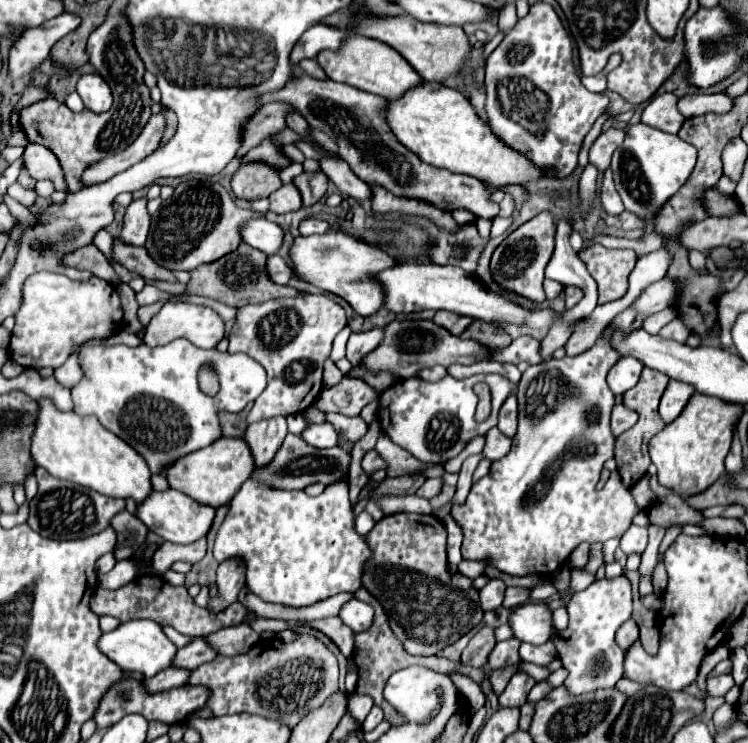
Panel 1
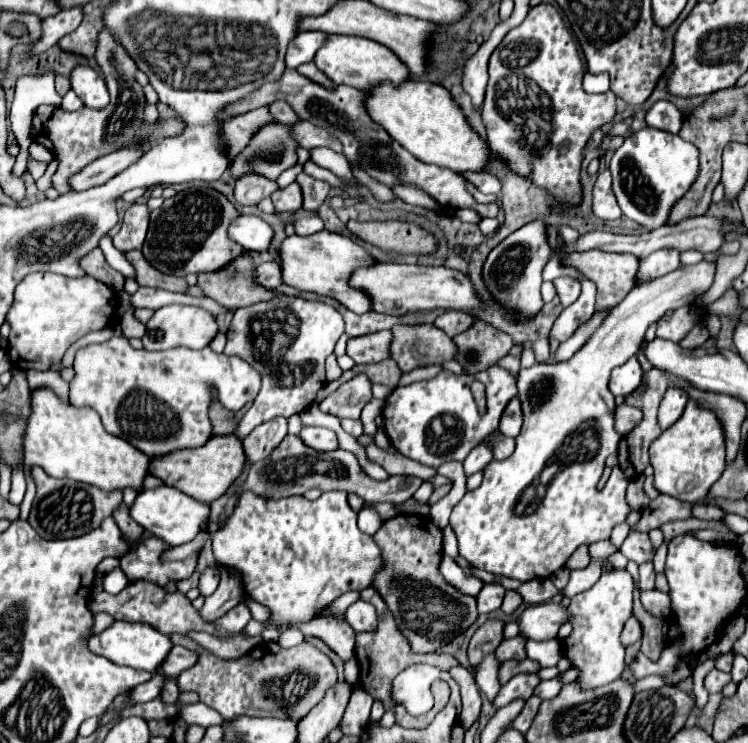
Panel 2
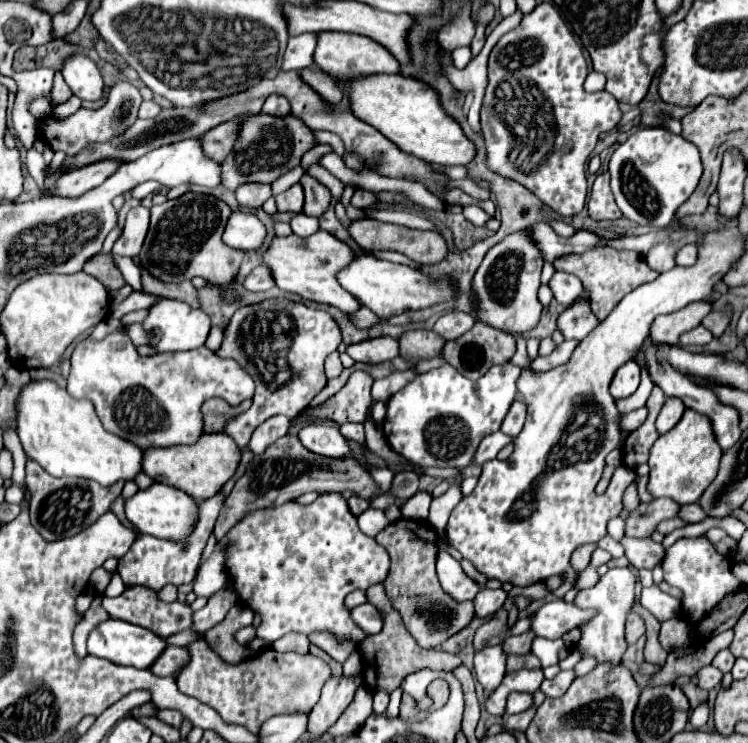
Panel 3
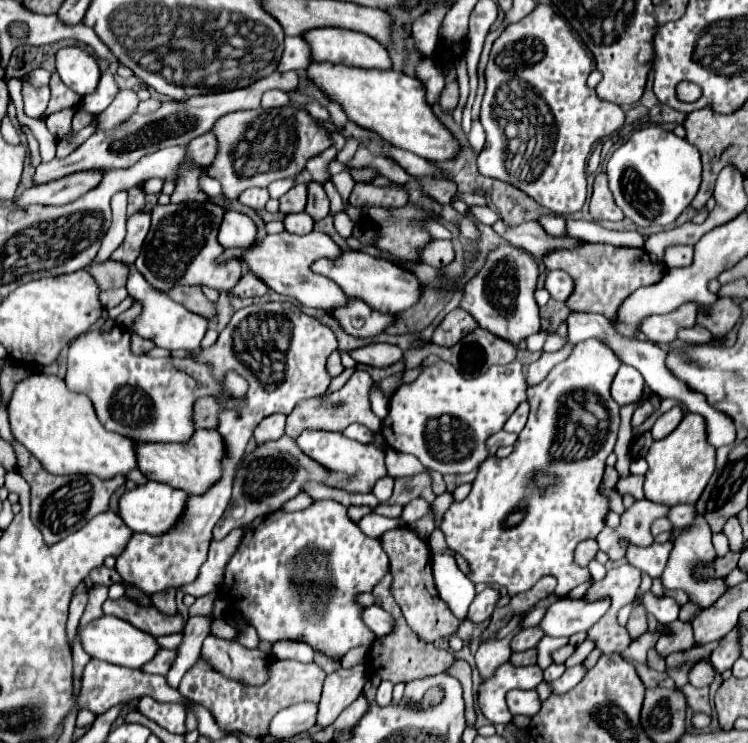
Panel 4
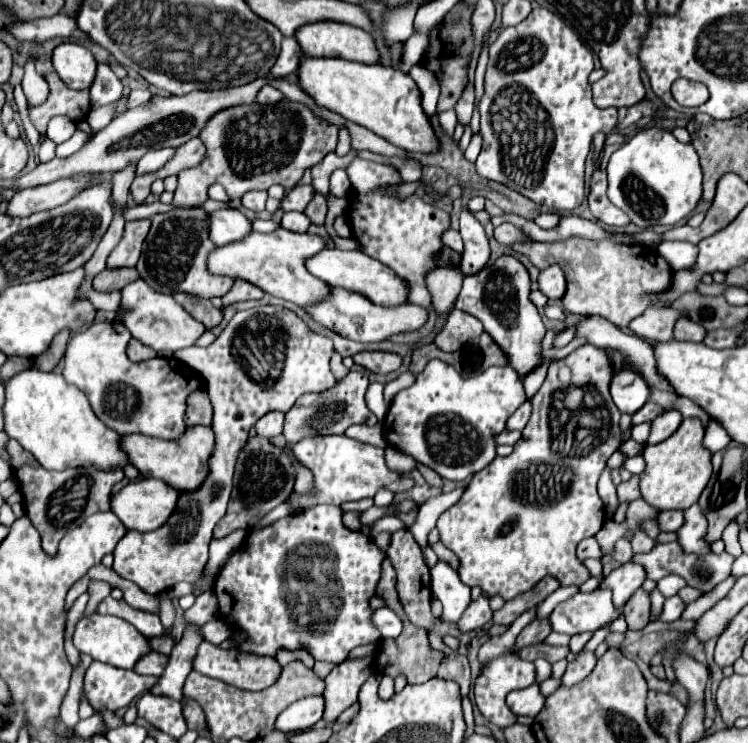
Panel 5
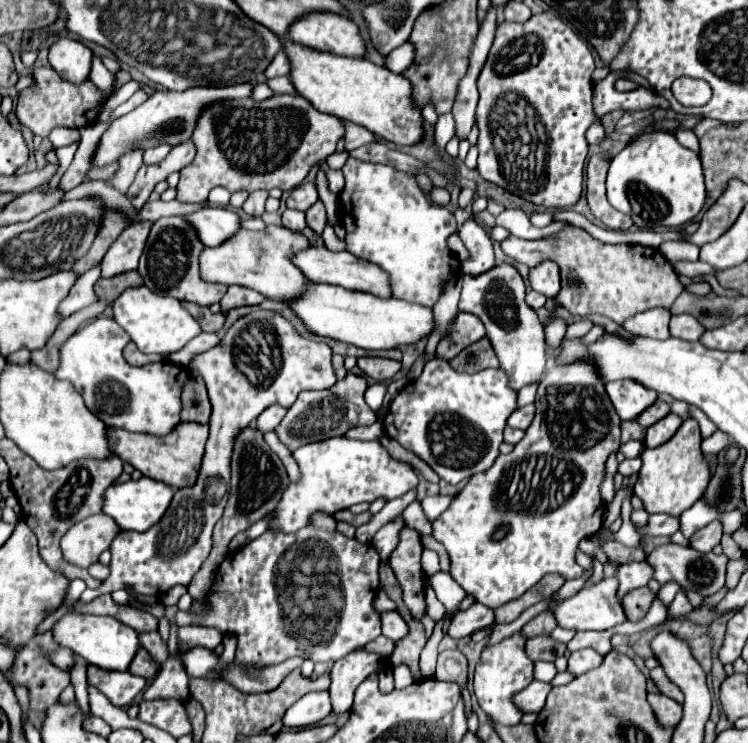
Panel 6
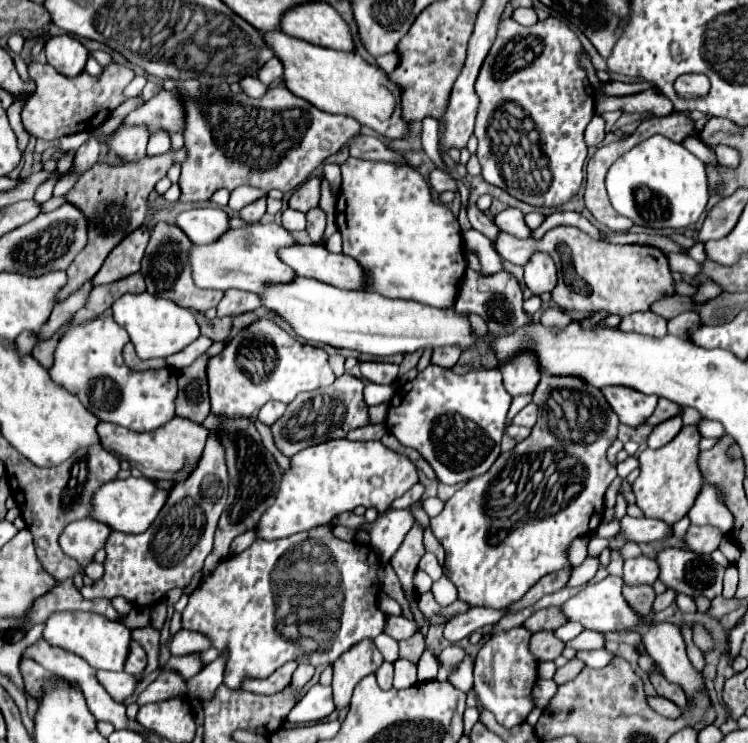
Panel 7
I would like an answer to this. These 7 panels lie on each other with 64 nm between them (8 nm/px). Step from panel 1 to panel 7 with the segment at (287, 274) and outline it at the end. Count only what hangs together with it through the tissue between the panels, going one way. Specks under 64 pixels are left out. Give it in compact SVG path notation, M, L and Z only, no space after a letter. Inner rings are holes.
M226 290L218 304L218 316L236 316L248 310L256 310L262 304L260 296L244 290Z

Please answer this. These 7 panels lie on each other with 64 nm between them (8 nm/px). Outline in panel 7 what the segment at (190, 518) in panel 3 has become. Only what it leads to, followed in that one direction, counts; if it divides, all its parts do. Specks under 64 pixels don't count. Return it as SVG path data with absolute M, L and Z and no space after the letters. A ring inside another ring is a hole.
M140 476L140 478L126 478L126 480L112 480L104 484L96 496L94 496L94 510L92 518L112 526L112 530L118 532L130 532L130 534L140 534L144 532L160 514L164 502L168 500L170 490L158 488L152 480Z

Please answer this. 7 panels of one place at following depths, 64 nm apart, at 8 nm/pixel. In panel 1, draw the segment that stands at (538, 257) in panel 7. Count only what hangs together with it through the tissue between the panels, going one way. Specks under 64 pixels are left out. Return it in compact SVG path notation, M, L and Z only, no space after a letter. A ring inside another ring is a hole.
M564 286L564 290L566 290L566 308L574 308L584 298L582 288L578 286Z

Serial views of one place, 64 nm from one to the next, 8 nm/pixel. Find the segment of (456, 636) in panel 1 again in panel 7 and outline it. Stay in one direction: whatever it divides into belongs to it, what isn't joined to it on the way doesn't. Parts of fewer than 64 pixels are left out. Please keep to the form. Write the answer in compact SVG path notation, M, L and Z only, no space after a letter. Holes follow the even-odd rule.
M412 526L410 532L406 534L402 546L396 550L396 554L392 556L390 564L406 592L408 600L416 600L416 588L414 588L414 574L418 570L418 562L424 554L424 544L422 544L422 528L420 526Z

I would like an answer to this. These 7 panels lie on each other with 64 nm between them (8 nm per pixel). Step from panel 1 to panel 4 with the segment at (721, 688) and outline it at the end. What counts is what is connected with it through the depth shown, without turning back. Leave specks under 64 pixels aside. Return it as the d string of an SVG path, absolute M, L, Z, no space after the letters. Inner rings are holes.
M700 662L698 666L694 666L688 674L690 678L690 684L696 686L696 688L704 688L704 686L710 686L714 682L714 676L716 676L716 670L708 664L708 662Z

